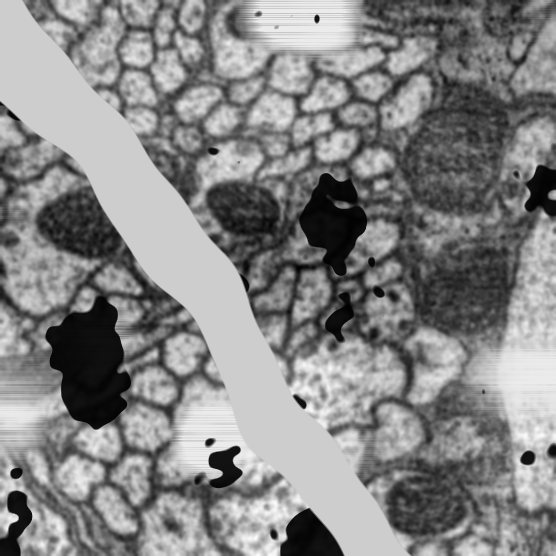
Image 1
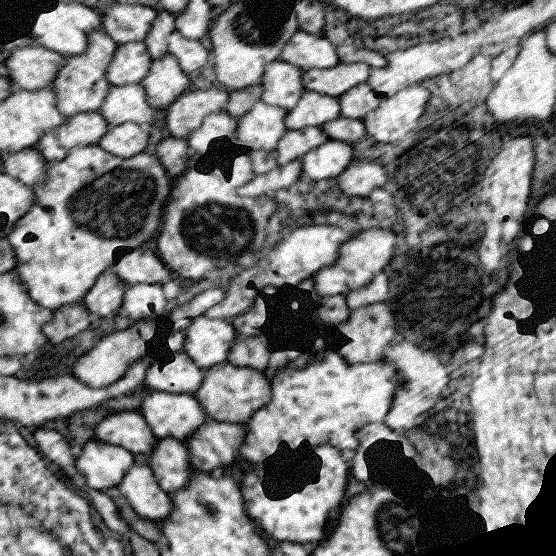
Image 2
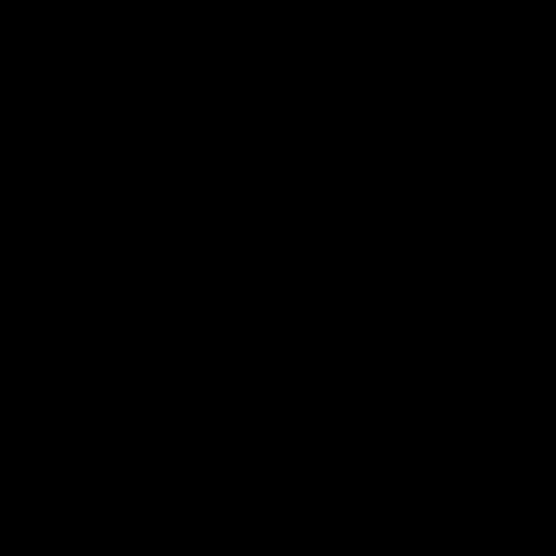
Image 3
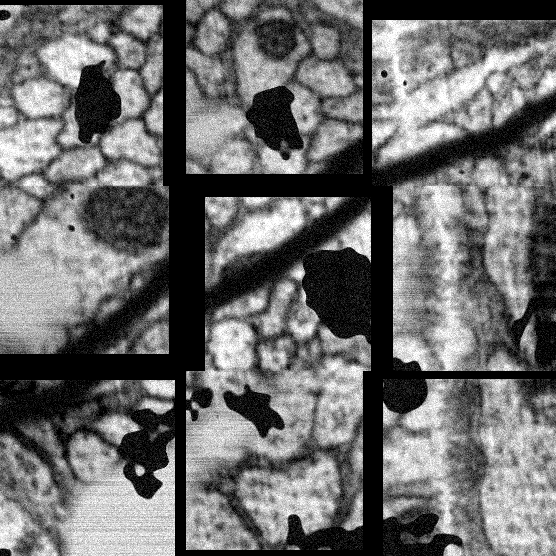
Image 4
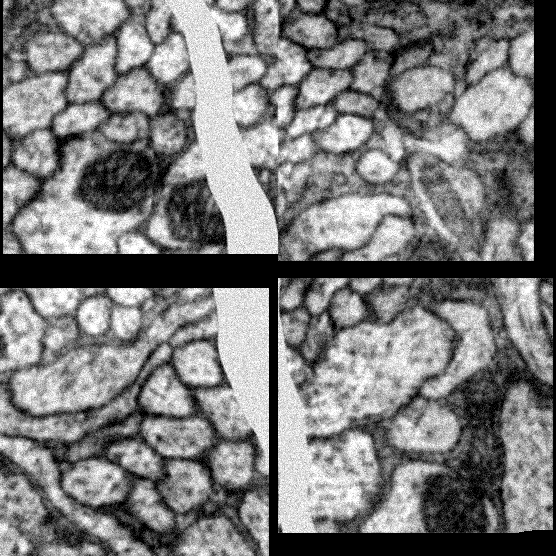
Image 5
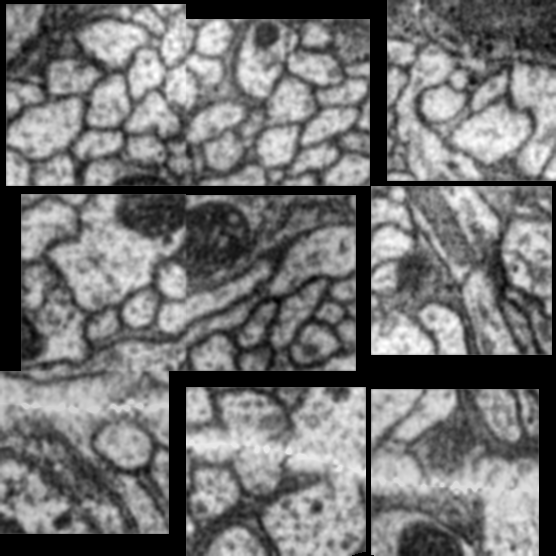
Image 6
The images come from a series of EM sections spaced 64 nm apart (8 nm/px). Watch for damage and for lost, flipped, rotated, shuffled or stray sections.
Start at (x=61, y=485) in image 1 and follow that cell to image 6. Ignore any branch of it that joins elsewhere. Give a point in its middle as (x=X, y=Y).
(x=127, y=447)

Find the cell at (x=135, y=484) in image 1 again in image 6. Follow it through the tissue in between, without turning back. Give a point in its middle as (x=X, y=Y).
(x=216, y=493)

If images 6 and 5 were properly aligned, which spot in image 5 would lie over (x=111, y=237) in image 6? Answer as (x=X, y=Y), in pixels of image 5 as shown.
(x=80, y=211)

